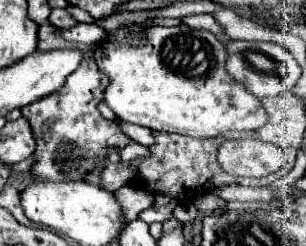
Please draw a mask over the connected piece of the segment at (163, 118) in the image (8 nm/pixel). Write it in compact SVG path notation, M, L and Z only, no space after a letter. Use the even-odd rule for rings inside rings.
M151 27L147 43L129 47L103 43L97 67L109 77L105 103L129 123L157 131L175 131L191 137L217 137L225 131L261 127L267 117L259 99L225 71L225 45L207 31L181 27Z

